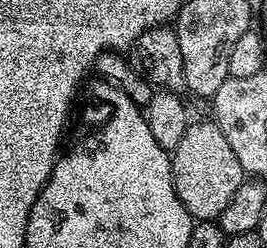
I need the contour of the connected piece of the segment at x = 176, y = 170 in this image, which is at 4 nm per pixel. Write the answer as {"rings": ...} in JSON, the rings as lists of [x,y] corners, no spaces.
{"rings":[[[193,120],[189,123],[186,127],[186,135],[182,135],[178,147],[171,150],[170,153],[172,178],[174,179],[174,187],[178,191],[178,199],[182,199],[186,211],[200,223],[208,223],[219,218],[220,213],[226,211],[226,203],[230,203],[230,199],[234,199],[234,191],[238,191],[238,187],[246,180],[242,163],[238,163],[238,159],[234,159],[234,151],[226,139],[226,135],[222,135],[222,131],[217,127],[215,120],[207,120]]]}

